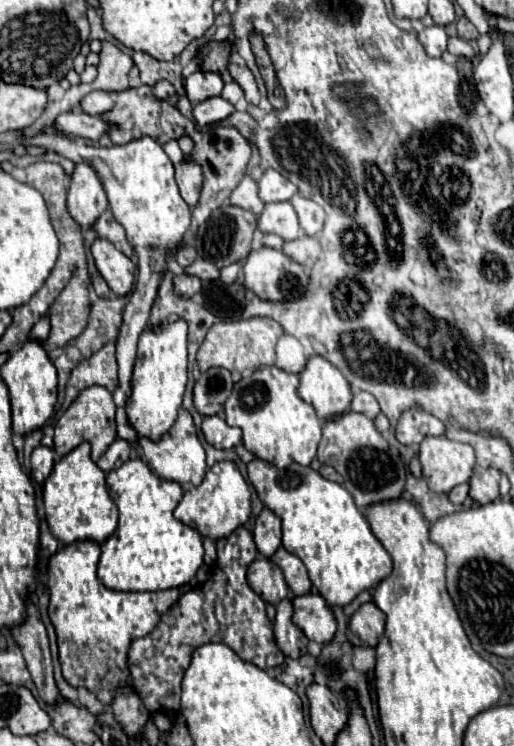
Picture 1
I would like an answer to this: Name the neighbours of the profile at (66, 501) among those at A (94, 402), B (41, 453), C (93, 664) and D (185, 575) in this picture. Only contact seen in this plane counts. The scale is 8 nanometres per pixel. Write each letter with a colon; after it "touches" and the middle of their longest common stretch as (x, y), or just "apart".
A: touches (78, 445)
B: touches (48, 474)
C: touches (82, 539)
D: touches (116, 507)

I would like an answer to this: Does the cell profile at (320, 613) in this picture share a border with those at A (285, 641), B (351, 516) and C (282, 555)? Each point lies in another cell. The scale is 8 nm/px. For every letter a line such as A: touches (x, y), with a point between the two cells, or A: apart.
A: touches (292, 617)
B: touches (325, 600)
C: touches (301, 595)

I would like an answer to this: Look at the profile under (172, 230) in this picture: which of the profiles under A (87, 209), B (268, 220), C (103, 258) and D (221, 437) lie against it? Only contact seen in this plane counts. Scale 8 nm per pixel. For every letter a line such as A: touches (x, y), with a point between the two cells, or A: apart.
A: touches (105, 192)
B: apart
C: touches (134, 281)
D: apart

